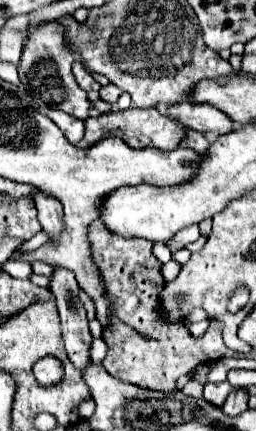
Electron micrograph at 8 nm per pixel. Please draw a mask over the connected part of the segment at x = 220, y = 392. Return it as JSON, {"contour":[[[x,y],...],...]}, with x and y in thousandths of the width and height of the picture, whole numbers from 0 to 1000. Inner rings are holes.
{"contour":[[[805,886],[797,891],[805,900],[805,928],[820,933],[820,937],[836,937],[836,942],[867,942],[875,937],[891,914],[906,910],[906,896],[891,891],[891,886],[852,886],[852,891],[820,891],[820,886]]]}

